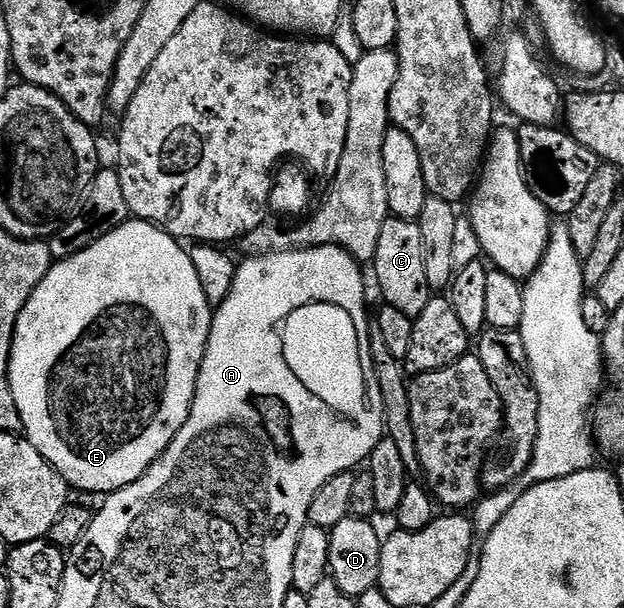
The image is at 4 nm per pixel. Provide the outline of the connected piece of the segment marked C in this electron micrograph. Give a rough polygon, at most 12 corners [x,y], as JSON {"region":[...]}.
{"region":[[387,217],[372,262],[382,301],[416,318],[432,290],[417,221]]}

